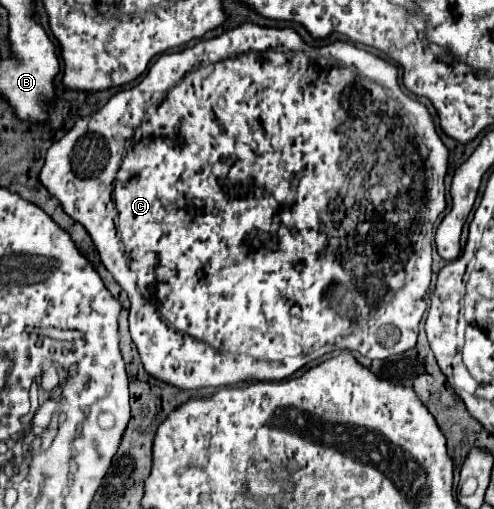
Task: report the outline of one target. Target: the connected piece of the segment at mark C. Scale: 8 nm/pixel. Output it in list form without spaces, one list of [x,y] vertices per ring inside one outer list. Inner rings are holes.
[[[242,24],[216,38],[200,40],[192,48],[188,46],[180,52],[162,54],[150,66],[148,74],[140,84],[114,94],[104,108],[100,108],[92,116],[80,118],[74,124],[74,128],[66,132],[62,140],[54,142],[48,148],[46,164],[40,172],[40,182],[54,198],[58,198],[58,202],[64,206],[64,212],[68,212],[72,220],[80,222],[86,228],[100,254],[102,264],[114,276],[114,280],[126,290],[130,301],[128,321],[131,338],[140,352],[146,372],[158,380],[164,380],[182,390],[194,390],[206,386],[218,388],[244,380],[284,380],[302,366],[306,366],[308,362],[312,362],[316,356],[326,354],[328,346],[332,348],[340,344],[340,350],[360,352],[362,356],[372,360],[374,358],[382,360],[394,354],[402,354],[416,346],[418,324],[426,310],[424,294],[430,286],[430,276],[432,276],[430,266],[432,266],[434,224],[446,208],[444,174],[448,164],[448,150],[442,144],[440,136],[436,134],[432,116],[428,114],[426,106],[420,104],[418,100],[412,100],[400,90],[396,80],[398,74],[396,66],[348,42],[336,42],[320,48],[318,52],[320,54],[316,54],[316,48],[304,44],[302,38],[292,28],[280,30],[280,28],[264,28],[256,24]],[[341,118],[344,118],[344,126],[348,128],[346,132],[337,130],[341,125]],[[412,124],[416,130],[416,138],[420,138],[420,142],[412,138]],[[212,290],[222,292],[222,296],[212,294]],[[212,348],[218,352],[218,356],[212,356]]]

